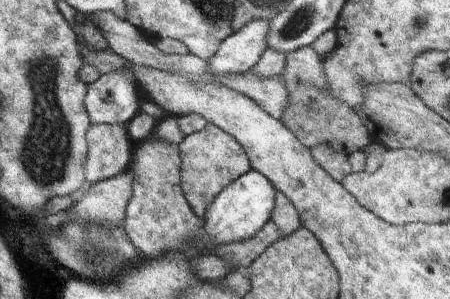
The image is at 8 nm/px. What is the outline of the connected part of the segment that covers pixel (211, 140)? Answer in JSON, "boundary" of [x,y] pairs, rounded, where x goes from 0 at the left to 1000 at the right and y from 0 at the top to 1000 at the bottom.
{"boundary":[[[458,411],[449,438],[411,455],[398,478],[402,629],[436,726],[456,732],[460,692],[482,649],[558,569],[544,498],[507,441]]]}

